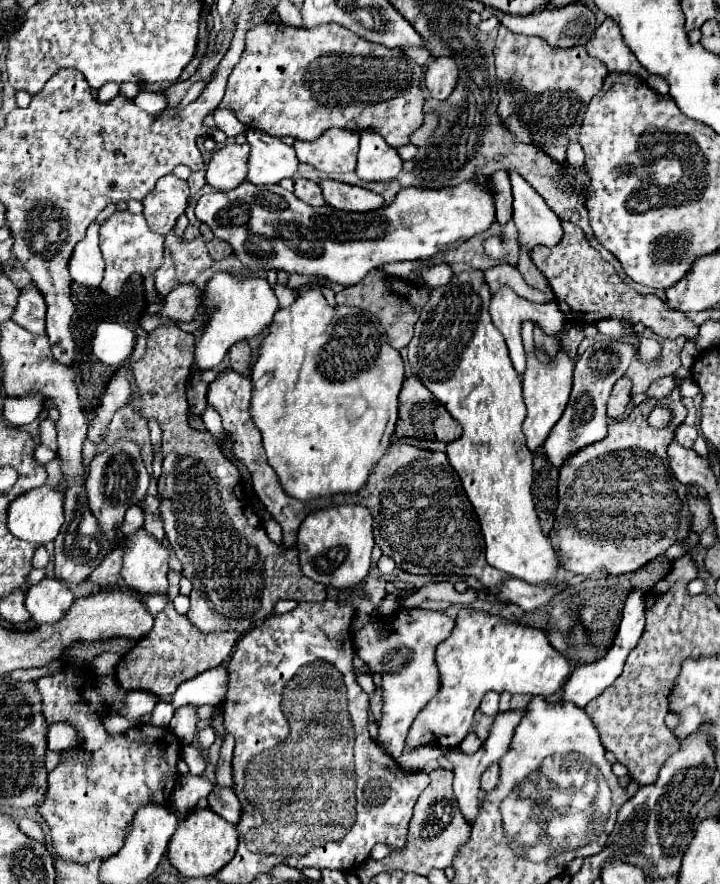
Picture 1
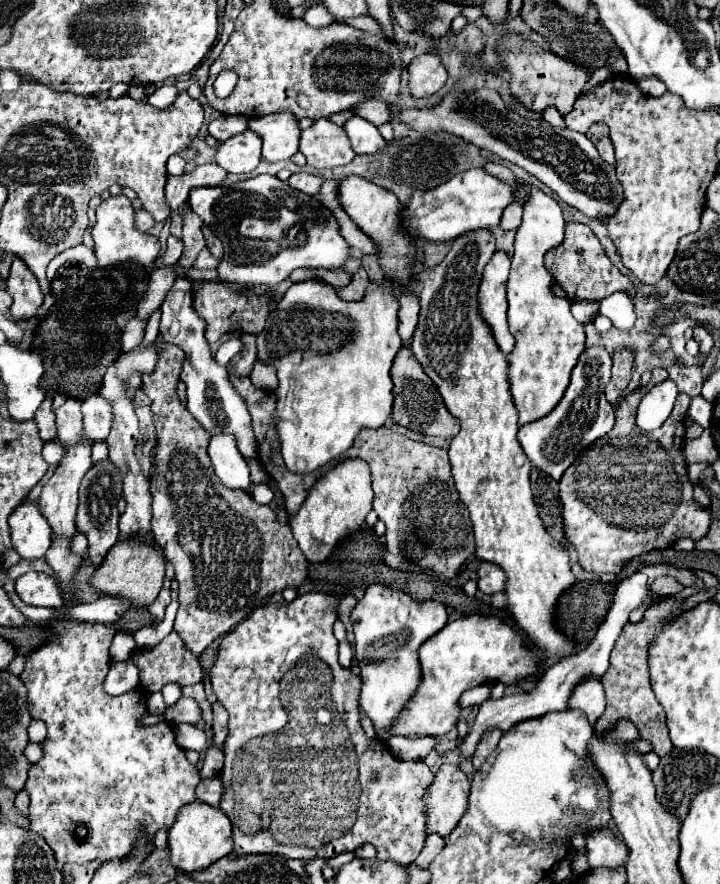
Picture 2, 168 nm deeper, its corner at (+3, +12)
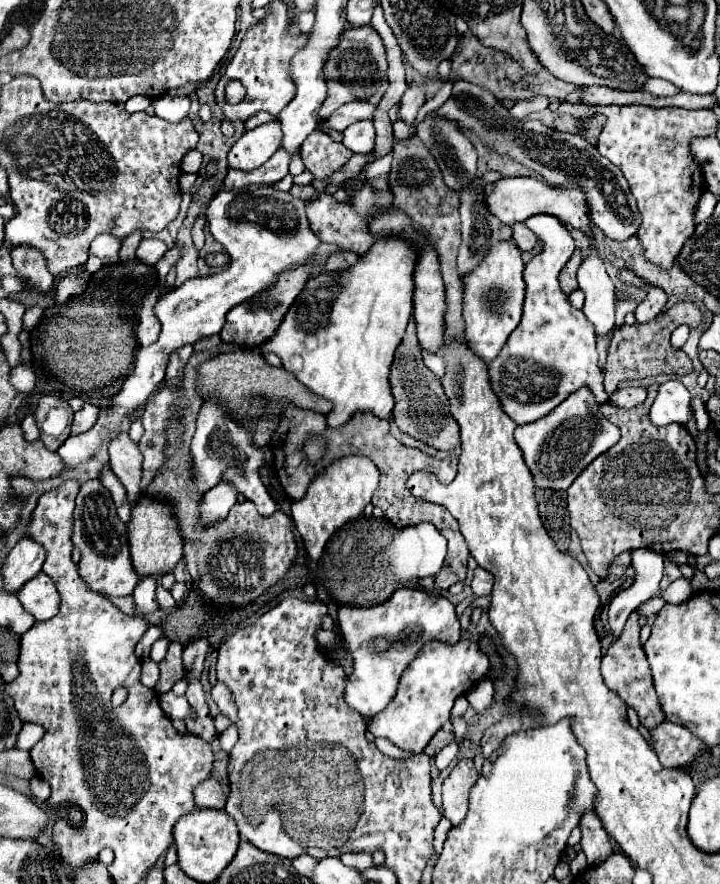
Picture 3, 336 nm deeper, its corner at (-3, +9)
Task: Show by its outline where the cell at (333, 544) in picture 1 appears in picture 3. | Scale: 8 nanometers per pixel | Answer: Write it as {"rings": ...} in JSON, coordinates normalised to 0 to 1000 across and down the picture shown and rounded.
{"rings":[[[501,514],[476,516],[463,525],[457,525],[429,548],[429,554],[418,566],[407,568],[404,584],[432,633],[443,633],[457,606],[465,600],[471,600],[482,588],[493,588],[504,579],[504,575],[515,568],[524,545],[526,545],[526,532],[510,516]]]}

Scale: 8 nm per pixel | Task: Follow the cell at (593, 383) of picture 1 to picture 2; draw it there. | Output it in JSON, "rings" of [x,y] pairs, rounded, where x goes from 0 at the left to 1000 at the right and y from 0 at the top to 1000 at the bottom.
{"rings":[[[815,393],[793,422],[793,433],[782,447],[782,451],[774,456],[774,460],[757,469],[754,474],[746,474],[735,481],[726,481],[718,490],[721,501],[726,503],[726,510],[738,519],[738,524],[763,535],[771,544],[779,542],[785,531],[801,519],[807,508],[821,503],[826,497],[838,494],[849,488],[854,479],[851,460],[840,451],[840,438],[849,426],[849,402],[840,393]]]}

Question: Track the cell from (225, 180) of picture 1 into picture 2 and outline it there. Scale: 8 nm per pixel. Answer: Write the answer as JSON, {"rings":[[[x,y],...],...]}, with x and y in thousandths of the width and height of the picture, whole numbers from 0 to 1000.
{"rings":[[[338,148],[318,155],[301,166],[299,184],[315,196],[346,196],[363,182],[363,157],[354,150]]]}

